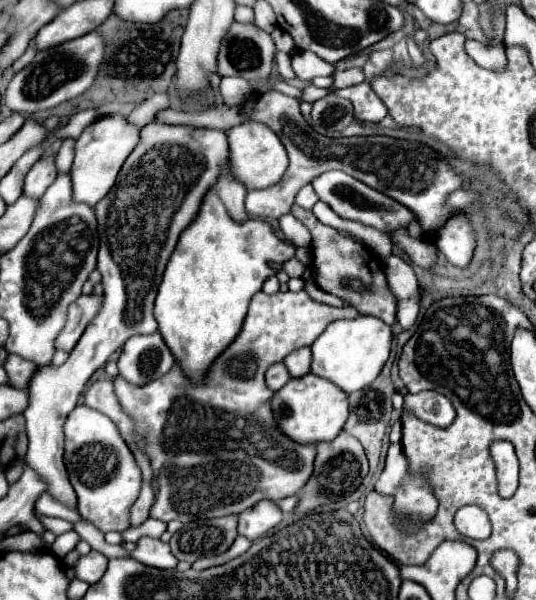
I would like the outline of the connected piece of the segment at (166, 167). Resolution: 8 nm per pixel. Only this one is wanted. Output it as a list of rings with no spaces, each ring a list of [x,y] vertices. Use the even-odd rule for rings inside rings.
[[[150,122],[148,126],[142,128],[142,138],[140,144],[134,148],[130,158],[124,162],[118,180],[110,194],[102,198],[94,210],[98,216],[98,230],[100,230],[100,252],[98,252],[98,270],[102,274],[102,284],[104,284],[104,304],[100,314],[90,322],[74,350],[70,352],[70,358],[62,366],[40,366],[32,374],[28,382],[28,406],[24,410],[26,418],[26,434],[28,434],[28,452],[26,460],[28,464],[48,482],[48,492],[58,498],[60,502],[68,504],[70,508],[76,508],[76,494],[72,490],[72,484],[68,480],[68,472],[64,468],[64,422],[68,414],[76,408],[80,394],[84,392],[90,376],[108,362],[108,358],[124,346],[124,342],[132,336],[138,334],[154,334],[156,332],[156,320],[152,316],[156,292],[164,274],[164,268],[178,244],[180,234],[192,224],[196,218],[202,200],[206,192],[210,192],[218,178],[222,174],[232,178],[230,172],[230,160],[228,160],[230,148],[228,148],[228,138],[226,132],[222,130],[210,130],[210,128],[192,128],[192,126],[168,126],[160,122]],[[160,214],[162,216],[162,240],[158,240],[158,222]]]

